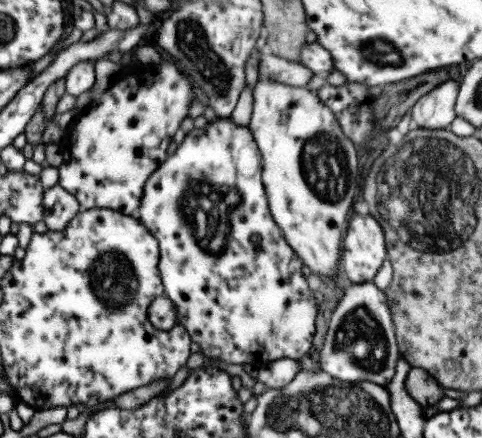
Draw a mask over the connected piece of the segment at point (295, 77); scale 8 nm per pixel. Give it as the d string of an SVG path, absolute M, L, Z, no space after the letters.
M260 53L257 64L258 77L260 79L277 80L278 82L292 85L293 87L305 87L311 79L312 71L299 62L292 62L285 58Z

